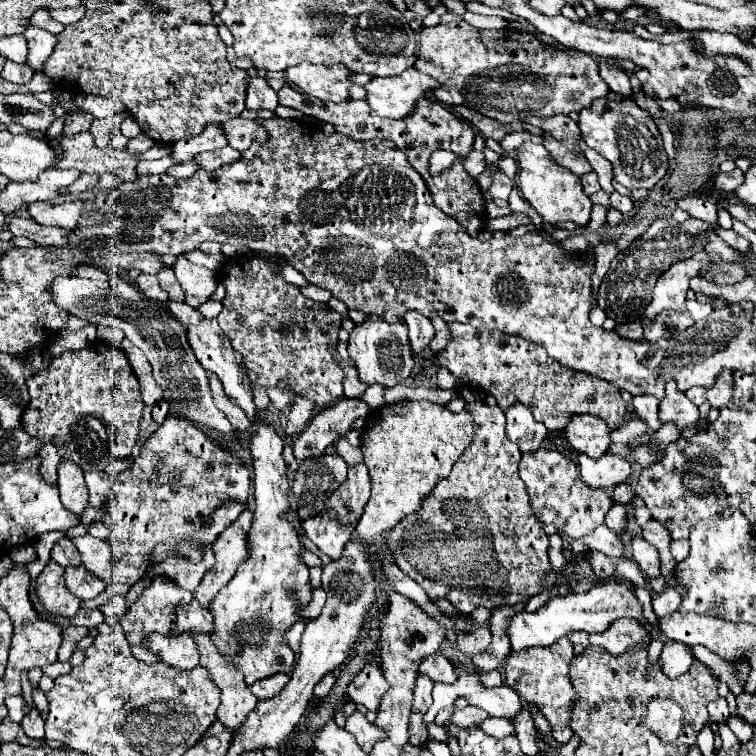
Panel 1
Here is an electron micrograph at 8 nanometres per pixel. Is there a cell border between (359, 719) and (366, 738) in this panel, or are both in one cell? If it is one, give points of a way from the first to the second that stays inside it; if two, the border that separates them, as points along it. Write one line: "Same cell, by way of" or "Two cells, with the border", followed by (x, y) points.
Same cell, by way of (367, 734)

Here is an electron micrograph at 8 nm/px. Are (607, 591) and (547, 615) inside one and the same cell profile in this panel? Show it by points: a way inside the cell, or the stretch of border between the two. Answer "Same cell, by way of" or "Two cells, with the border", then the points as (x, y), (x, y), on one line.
Same cell, by way of (577, 601)

